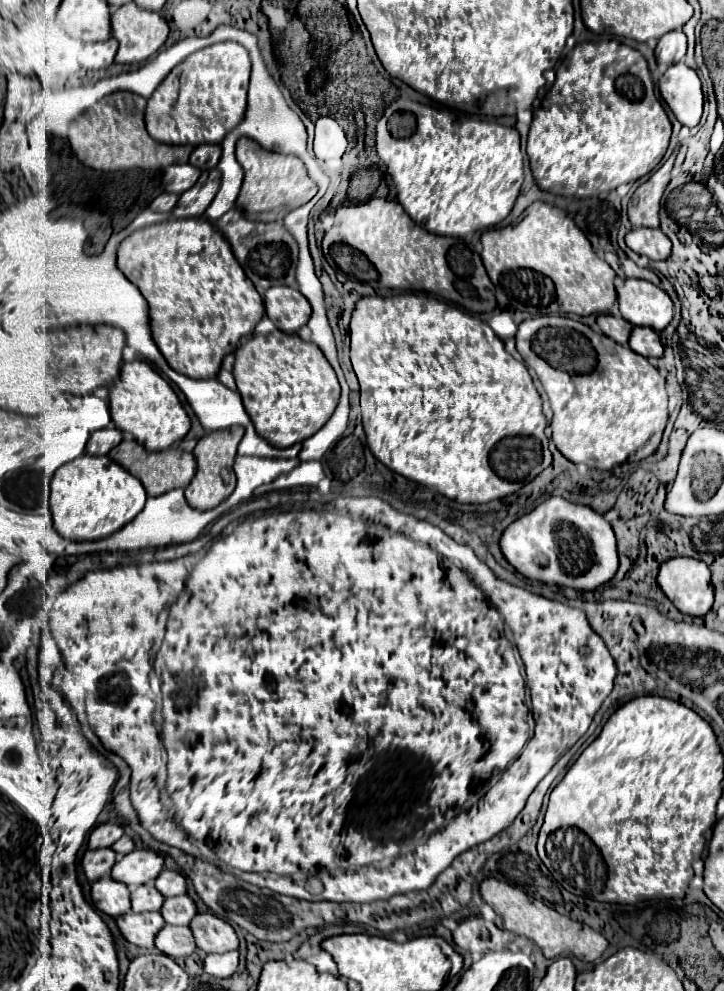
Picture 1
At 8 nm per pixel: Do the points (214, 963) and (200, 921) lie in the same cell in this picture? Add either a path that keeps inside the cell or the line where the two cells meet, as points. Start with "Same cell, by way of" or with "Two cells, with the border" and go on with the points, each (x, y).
Two cells, with the border (207, 955), (214, 953), (226, 954), (238, 950)

